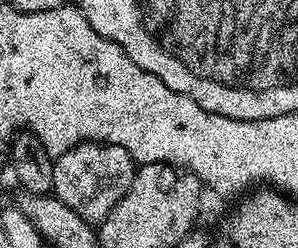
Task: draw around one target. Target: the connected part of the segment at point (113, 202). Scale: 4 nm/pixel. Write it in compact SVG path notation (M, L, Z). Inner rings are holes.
M95 142L74 146L66 150L66 154L55 157L54 161L52 192L62 202L66 202L74 214L93 226L99 225L110 214L110 210L122 202L126 190L130 190L130 182L134 182L138 167L132 155L122 146Z

